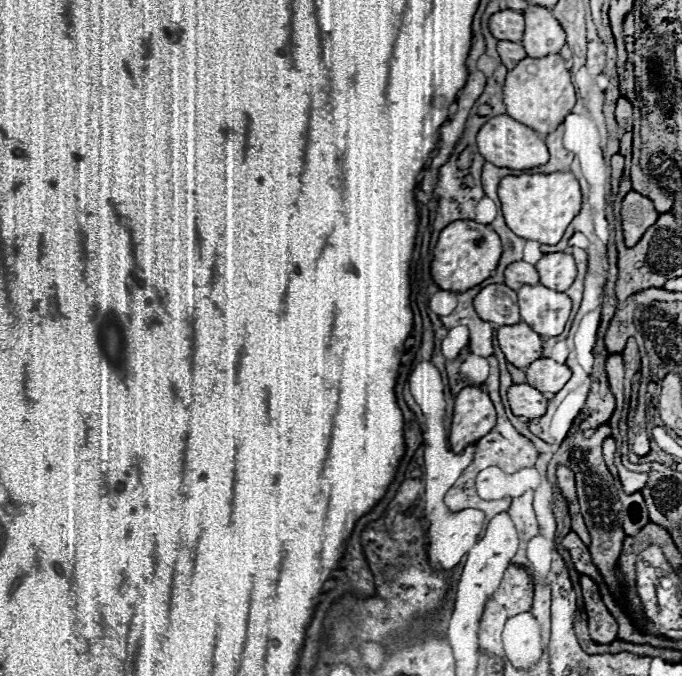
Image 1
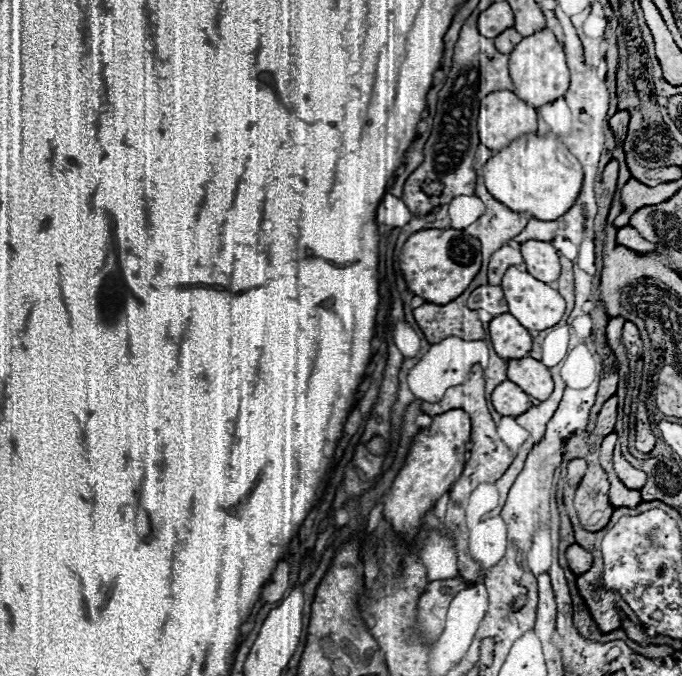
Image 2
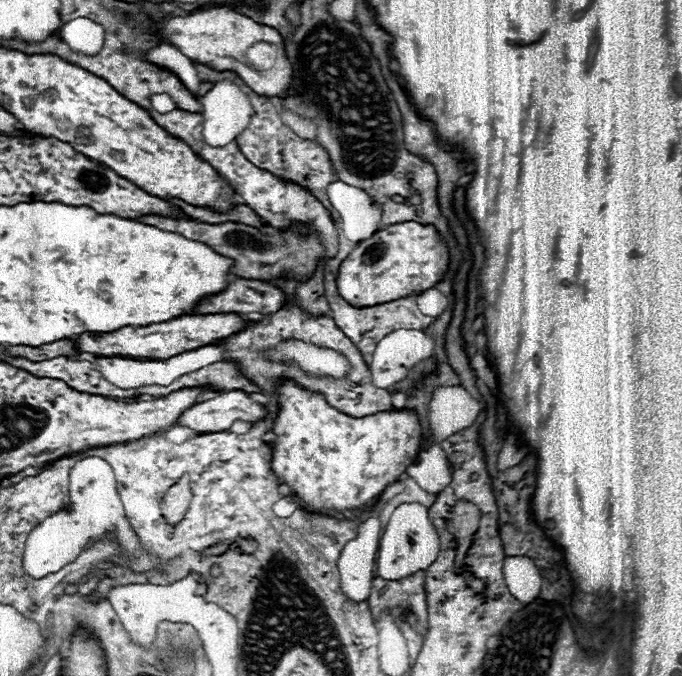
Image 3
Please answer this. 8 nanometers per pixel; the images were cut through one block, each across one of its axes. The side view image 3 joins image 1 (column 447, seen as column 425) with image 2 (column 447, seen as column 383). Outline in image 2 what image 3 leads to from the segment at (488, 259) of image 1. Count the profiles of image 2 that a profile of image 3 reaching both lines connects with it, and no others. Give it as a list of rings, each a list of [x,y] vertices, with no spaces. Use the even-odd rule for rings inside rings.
[[[420,230],[412,234],[400,252],[400,272],[408,290],[414,296],[422,296],[430,304],[448,304],[456,300],[480,270],[480,242],[464,236],[462,230]]]

